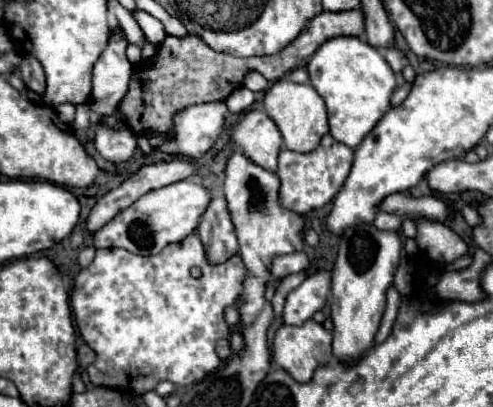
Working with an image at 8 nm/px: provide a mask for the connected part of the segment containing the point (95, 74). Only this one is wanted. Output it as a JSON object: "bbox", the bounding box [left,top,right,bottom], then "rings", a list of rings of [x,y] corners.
{"bbox":[88,33,132,115],"rings":[[[116,33],[92,69],[92,93],[88,107],[96,115],[112,115],[126,95],[132,63],[126,57],[126,37]]]}

